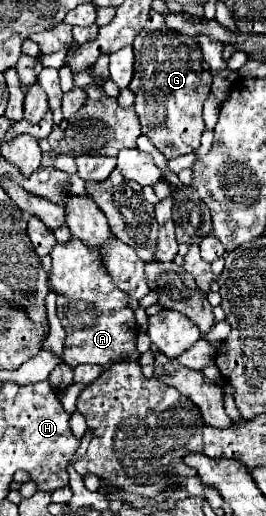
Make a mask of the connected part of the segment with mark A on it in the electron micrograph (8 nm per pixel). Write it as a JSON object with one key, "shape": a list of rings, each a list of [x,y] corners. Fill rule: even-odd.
{"shape":[[[71,239],[65,245],[57,243],[51,251],[51,257],[53,265],[49,285],[57,293],[57,317],[67,331],[63,361],[69,367],[77,367],[81,363],[97,363],[105,367],[111,361],[137,363],[139,351],[135,347],[135,309],[139,307],[139,301],[131,299],[127,293],[113,285],[111,277],[101,267],[99,253],[87,249],[79,239]]]}

